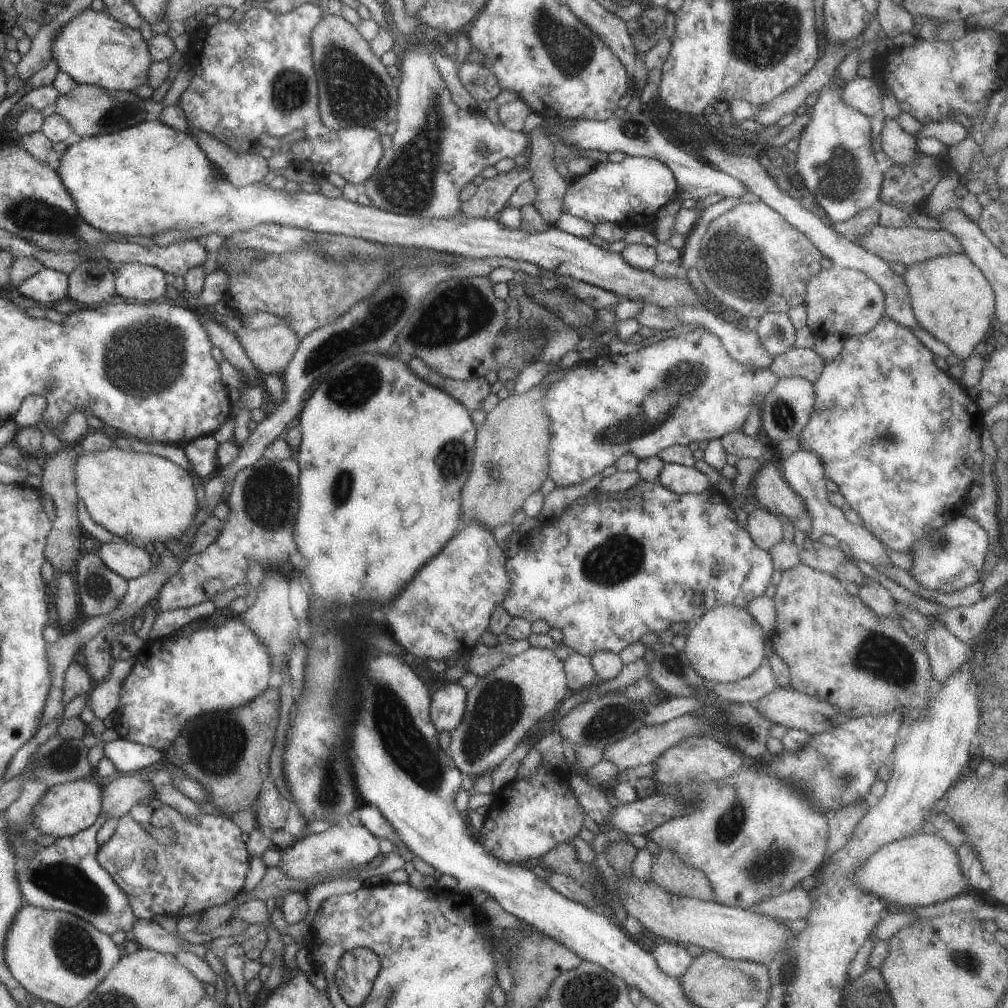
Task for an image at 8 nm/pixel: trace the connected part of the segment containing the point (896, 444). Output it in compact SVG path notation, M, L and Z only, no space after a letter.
M882 318L880 323L867 334L845 338L843 344L840 355L826 362L819 378L813 383L815 406L810 421L799 435L800 449L818 456L825 471L825 478L838 485L838 492L844 496L851 509L859 515L864 528L880 540L886 550L912 554L916 542L922 542L933 531L944 527L957 515L962 514L962 506L968 500L969 491L983 468L983 453L979 438L983 430L985 414L977 406L976 398L970 397L965 387L950 378L947 372L936 367L935 355L916 338L913 332L890 318Z

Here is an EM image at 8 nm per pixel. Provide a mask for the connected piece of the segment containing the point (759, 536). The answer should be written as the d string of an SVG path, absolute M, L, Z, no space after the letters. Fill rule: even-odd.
M756 506L749 514L745 531L761 550L768 551L783 539L783 525L780 516L763 506Z

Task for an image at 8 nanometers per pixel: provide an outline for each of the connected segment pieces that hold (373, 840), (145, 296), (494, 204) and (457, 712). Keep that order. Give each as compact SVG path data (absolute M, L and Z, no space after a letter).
M334 825L320 834L310 834L306 838L297 838L292 846L281 851L280 862L276 868L280 868L292 880L316 883L368 865L380 854L379 843L380 839L373 836L364 826Z
M128 263L113 272L118 299L152 303L166 298L166 273L146 264Z
M526 166L486 178L469 200L461 202L460 215L467 218L492 219L507 205L516 188L532 177Z
M447 681L434 692L430 718L439 732L444 730L451 734L452 730L460 725L466 713L467 698L468 693L459 681L455 683Z

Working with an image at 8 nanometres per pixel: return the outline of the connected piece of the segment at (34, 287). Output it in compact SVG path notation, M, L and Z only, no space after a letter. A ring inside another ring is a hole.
M42 268L18 286L20 294L26 298L52 307L67 297L69 276L63 272Z

